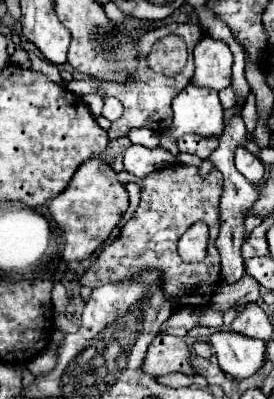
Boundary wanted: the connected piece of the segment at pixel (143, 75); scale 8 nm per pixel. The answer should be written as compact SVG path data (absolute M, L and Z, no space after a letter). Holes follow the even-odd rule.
M166 24L162 28L156 28L156 30L150 30L146 32L144 36L140 36L138 40L138 68L136 70L136 76L133 82L128 84L116 84L116 82L102 82L100 88L96 88L96 80L72 80L70 84L66 84L68 90L72 90L74 94L90 94L90 92L96 92L100 96L116 96L120 102L124 102L124 114L120 116L120 120L116 120L112 124L112 128L108 130L108 136L110 138L118 138L118 136L126 136L130 128L150 128L154 132L164 132L168 130L168 124L172 124L172 100L182 92L182 88L186 88L186 84L190 82L192 74L194 74L194 60L192 60L192 50L194 46L202 40L202 30L200 26L196 24ZM180 32L186 32L186 44L188 44L188 64L186 68L174 76L174 78L168 78L164 74L158 74L154 72L148 64L146 64L146 56L150 54L152 46L156 42L160 42L162 38L170 36L170 34L180 34Z

